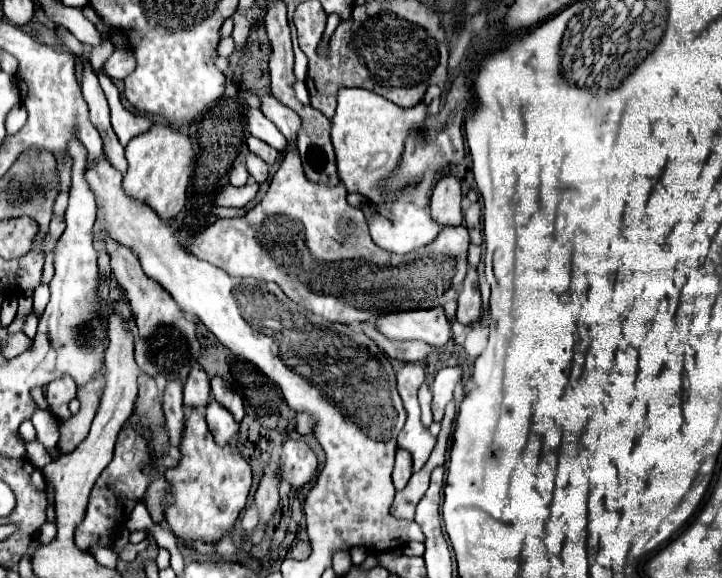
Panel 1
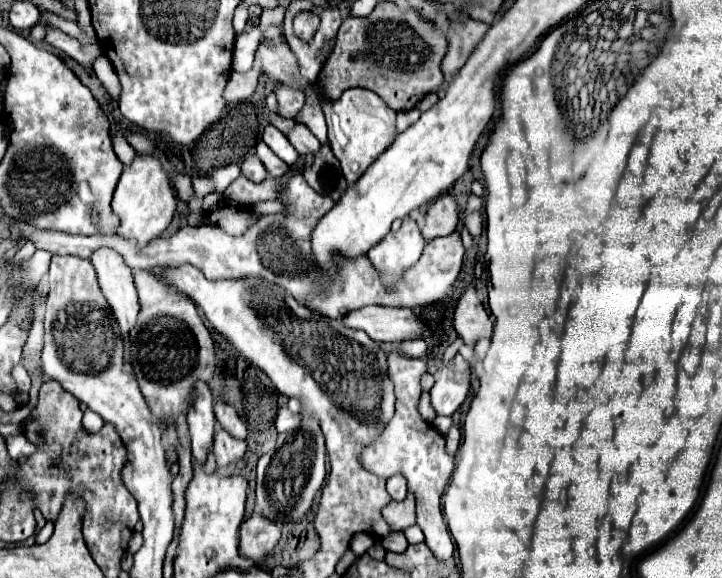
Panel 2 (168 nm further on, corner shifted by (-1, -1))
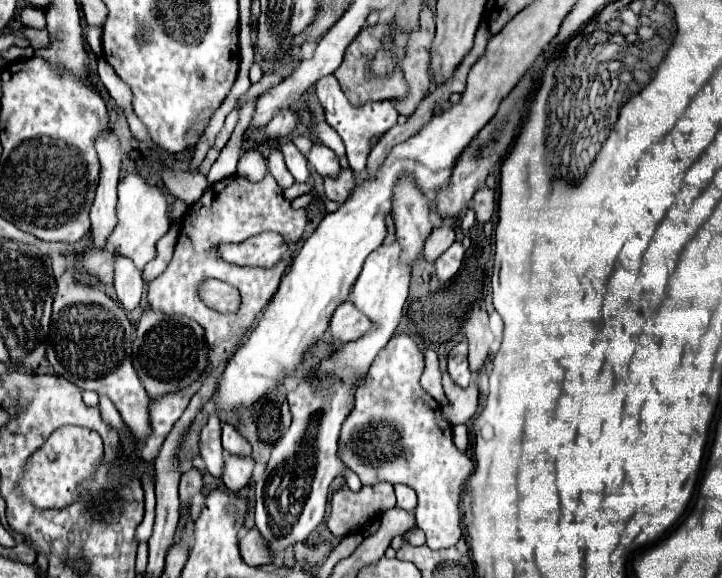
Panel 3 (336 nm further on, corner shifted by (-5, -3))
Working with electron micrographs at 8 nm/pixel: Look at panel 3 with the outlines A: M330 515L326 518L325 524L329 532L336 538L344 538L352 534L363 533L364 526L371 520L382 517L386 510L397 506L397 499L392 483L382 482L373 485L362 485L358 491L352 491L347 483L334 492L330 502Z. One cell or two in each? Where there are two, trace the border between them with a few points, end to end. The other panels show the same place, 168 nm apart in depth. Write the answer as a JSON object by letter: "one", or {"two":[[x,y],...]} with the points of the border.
{"A":"one"}

